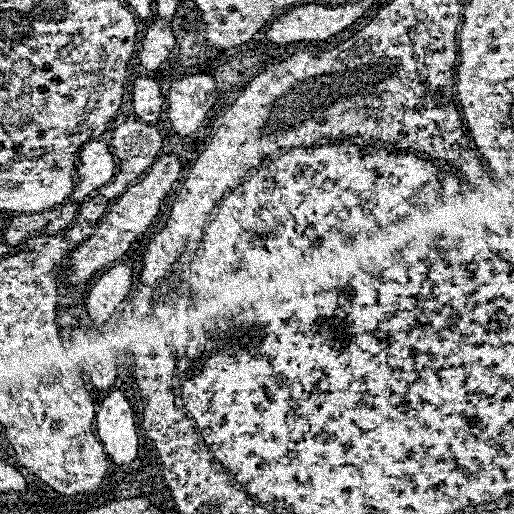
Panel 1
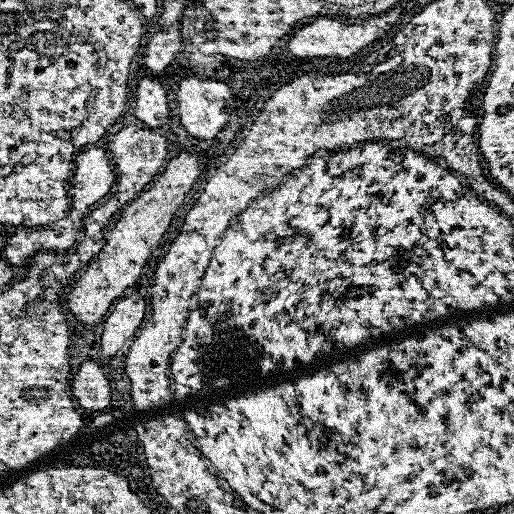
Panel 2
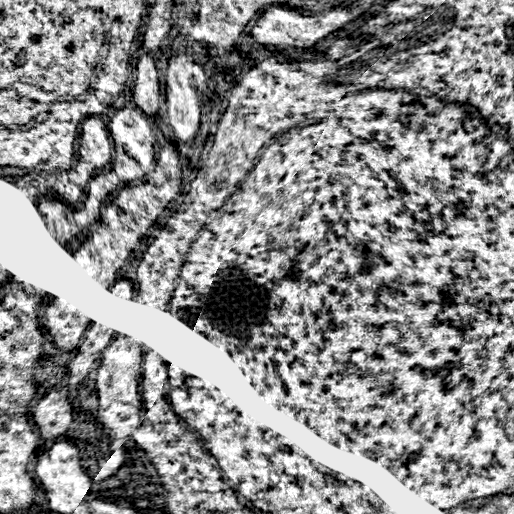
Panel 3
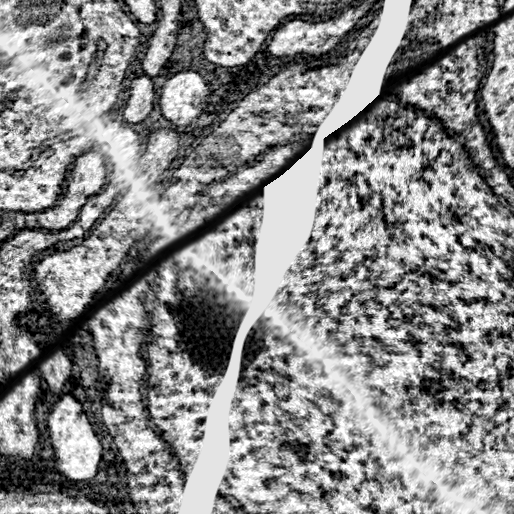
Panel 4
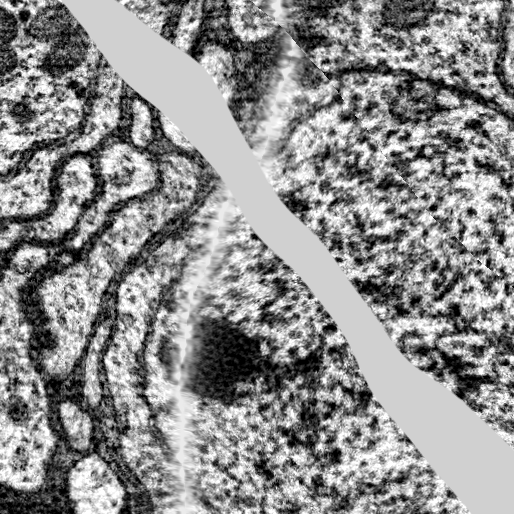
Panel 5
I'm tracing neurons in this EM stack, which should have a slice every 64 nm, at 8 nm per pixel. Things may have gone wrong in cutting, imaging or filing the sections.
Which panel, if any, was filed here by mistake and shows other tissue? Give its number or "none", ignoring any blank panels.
none

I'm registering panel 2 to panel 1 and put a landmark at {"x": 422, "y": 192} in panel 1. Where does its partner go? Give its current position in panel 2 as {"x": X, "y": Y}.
{"x": 427, "y": 195}

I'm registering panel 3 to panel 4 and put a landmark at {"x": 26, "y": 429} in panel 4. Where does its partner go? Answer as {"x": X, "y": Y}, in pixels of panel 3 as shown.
{"x": 12, "y": 477}

